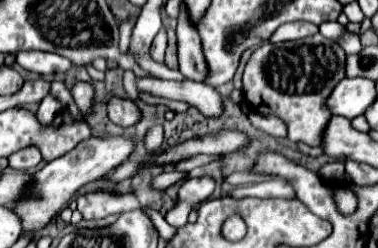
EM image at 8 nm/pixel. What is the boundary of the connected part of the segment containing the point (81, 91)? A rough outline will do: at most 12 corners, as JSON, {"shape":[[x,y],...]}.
{"shape":[[80,81],[72,95],[82,113],[92,109],[94,89]]}

